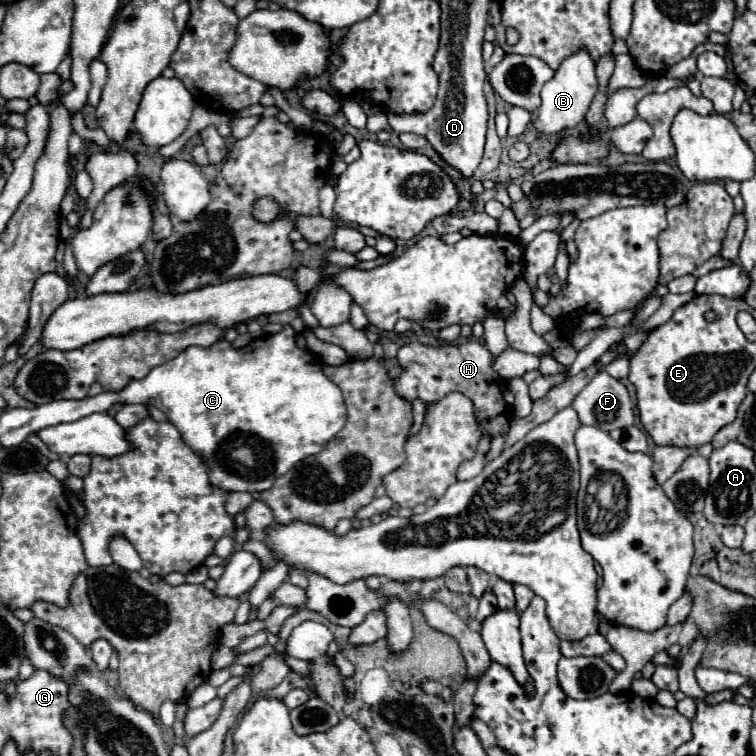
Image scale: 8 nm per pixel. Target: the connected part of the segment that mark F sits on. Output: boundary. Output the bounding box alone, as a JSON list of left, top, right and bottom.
[572,371,634,431]

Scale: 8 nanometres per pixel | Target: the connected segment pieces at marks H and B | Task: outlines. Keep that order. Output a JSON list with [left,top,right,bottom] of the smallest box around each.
[[394,339,512,435],[534,49,598,135]]

